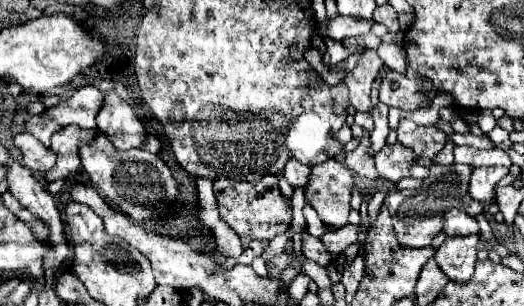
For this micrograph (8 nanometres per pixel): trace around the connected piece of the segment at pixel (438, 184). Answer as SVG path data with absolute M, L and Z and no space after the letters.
M450 164L450 166L430 166L430 174L422 180L420 190L416 192L390 192L384 198L386 208L392 214L394 230L398 236L398 242L402 246L410 248L424 248L428 246L438 232L444 228L444 216L450 208L462 206L464 196L468 194L468 182L466 178L470 176L470 166L468 164Z

